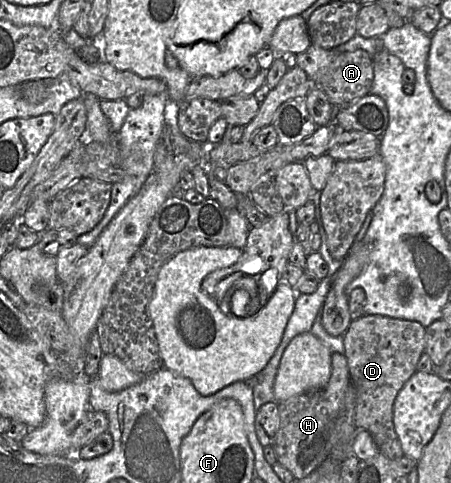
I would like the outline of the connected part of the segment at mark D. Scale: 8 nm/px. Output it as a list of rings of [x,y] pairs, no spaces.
[[[364,315],[351,321],[343,341],[351,383],[357,391],[357,429],[368,431],[379,452],[387,458],[401,459],[405,455],[394,429],[393,407],[399,391],[417,371],[418,360],[425,349],[425,328],[415,321]]]

